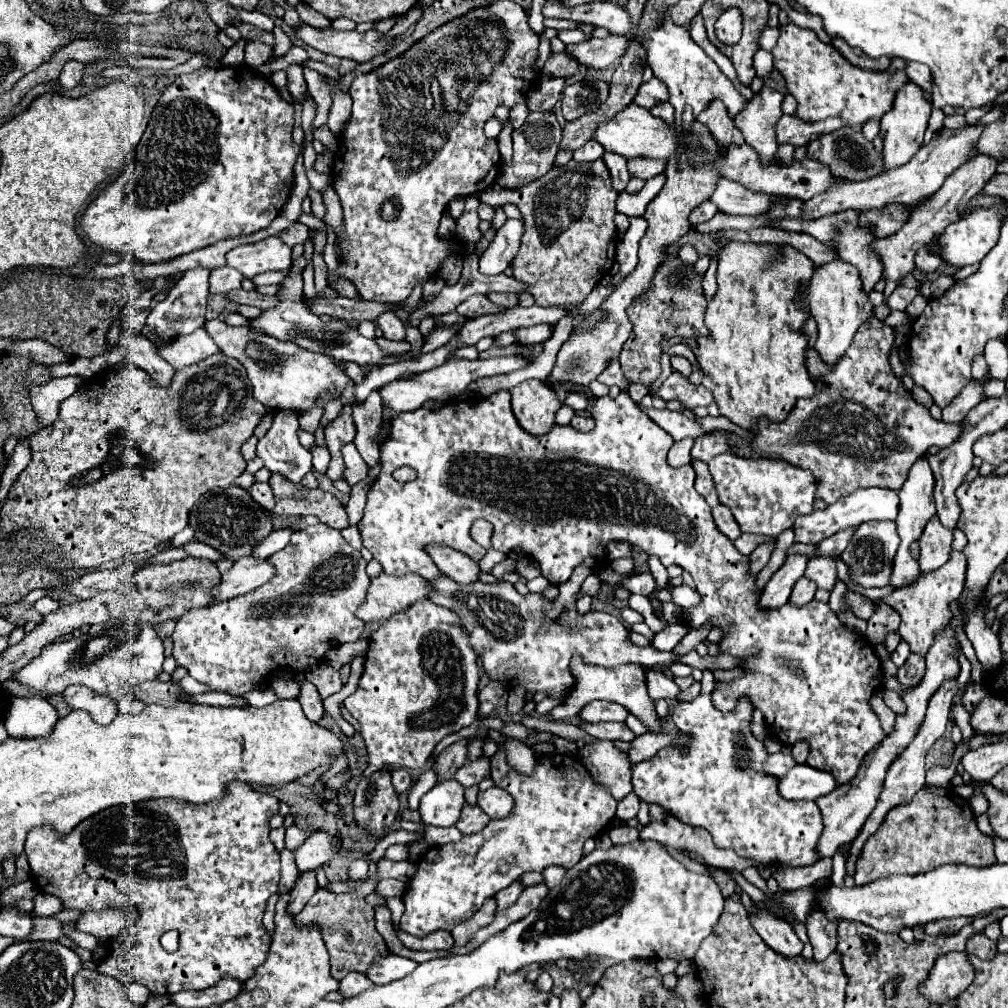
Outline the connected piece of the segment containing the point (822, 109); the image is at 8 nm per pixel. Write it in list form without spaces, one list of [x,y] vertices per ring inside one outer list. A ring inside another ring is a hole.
[[[795,23],[779,27],[779,39],[773,47],[773,67],[785,79],[787,91],[797,99],[795,115],[803,121],[825,117],[841,117],[849,127],[859,129],[867,119],[881,119],[893,105],[897,87],[907,83],[903,71],[869,71],[851,65],[841,53],[827,43],[821,43],[811,29],[801,29]]]

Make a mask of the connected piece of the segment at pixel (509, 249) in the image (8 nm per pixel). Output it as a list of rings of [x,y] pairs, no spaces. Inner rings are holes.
[[[507,219],[507,223],[497,231],[491,245],[485,249],[479,261],[479,273],[481,275],[499,275],[503,273],[513,257],[519,251],[523,225],[521,219]]]

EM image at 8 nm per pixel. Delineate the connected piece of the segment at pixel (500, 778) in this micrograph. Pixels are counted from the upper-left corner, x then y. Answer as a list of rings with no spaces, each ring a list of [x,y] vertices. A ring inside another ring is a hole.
[[[501,739],[497,753],[491,757],[491,779],[497,787],[505,789],[513,797],[515,801],[513,813],[503,819],[489,821],[485,829],[473,835],[463,835],[461,841],[457,843],[433,847],[421,857],[419,869],[413,875],[413,881],[409,881],[409,887],[403,895],[405,913],[401,917],[401,929],[405,933],[415,937],[425,937],[437,929],[451,931],[455,925],[467,921],[485,903],[485,899],[495,897],[501,889],[509,887],[523,873],[543,871],[545,867],[551,865],[571,869],[583,857],[583,843],[589,837],[597,837],[599,833],[603,833],[609,821],[613,823],[617,801],[603,785],[599,785],[591,777],[591,773],[585,769],[585,765],[579,759],[559,755],[559,753],[539,755],[533,773],[525,775],[507,763],[507,753],[501,747],[503,743],[505,739]]]

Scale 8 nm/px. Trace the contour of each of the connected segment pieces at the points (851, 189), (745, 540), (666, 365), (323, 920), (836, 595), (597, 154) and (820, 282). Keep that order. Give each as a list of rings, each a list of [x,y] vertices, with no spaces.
[[[963,127],[963,129],[941,129],[939,131],[939,137],[933,137],[927,145],[923,145],[915,157],[907,163],[907,165],[901,165],[899,169],[889,169],[877,177],[871,177],[869,181],[857,181],[857,183],[837,183],[833,185],[831,189],[827,189],[825,193],[817,195],[817,197],[811,197],[809,201],[803,201],[803,207],[801,207],[801,219],[809,221],[809,219],[819,219],[823,215],[829,215],[829,213],[837,213],[837,211],[843,211],[843,209],[857,209],[857,211],[871,211],[871,209],[881,209],[885,205],[891,205],[891,203],[903,203],[903,205],[915,205],[917,201],[921,201],[921,197],[929,197],[933,195],[941,185],[943,181],[959,167],[963,165],[965,161],[969,161],[969,149],[973,149],[973,141],[977,141],[979,133],[981,133],[983,127]]]
[[[741,533],[741,535],[739,535],[739,539],[735,539],[735,541],[733,541],[733,545],[735,545],[735,547],[743,553],[743,555],[751,555],[751,551],[753,551],[755,547],[770,540],[775,540],[775,538],[763,535],[749,535],[749,533]]]
[[[664,352],[661,356],[662,373],[659,375],[659,379],[657,379],[657,381],[651,385],[651,397],[653,397],[653,399],[659,399],[659,395],[657,395],[657,389],[661,387],[662,383],[673,371],[670,359],[671,356],[666,352]]]
[[[369,861],[369,873],[359,887],[347,893],[329,893],[325,889],[317,889],[315,895],[305,905],[305,909],[295,917],[295,921],[301,925],[313,923],[321,929],[325,947],[331,957],[331,975],[337,981],[341,981],[351,971],[365,973],[373,957],[383,957],[385,953],[389,953],[383,937],[375,929],[373,919],[375,909],[365,901],[365,897],[375,891],[375,885],[377,885],[377,861]]]
[[[837,581],[835,589],[831,591],[829,603],[827,603],[833,613],[841,613],[841,611],[847,611],[847,609],[849,609],[849,605],[847,605],[847,601],[845,601],[845,593],[847,593],[845,583],[843,583],[843,581]]]
[[[589,141],[587,145],[583,145],[581,149],[577,149],[577,153],[573,153],[573,159],[577,163],[591,163],[591,161],[597,161],[603,157],[603,149],[601,145],[593,145],[593,141]]]
[[[839,259],[815,269],[815,273],[807,285],[805,297],[807,297],[809,313],[817,321],[817,327],[819,327],[819,337],[813,347],[819,353],[821,361],[825,361],[825,365],[833,367],[841,361],[841,357],[853,343],[857,329],[873,317],[873,305],[869,301],[869,295],[863,291],[857,269]]]

